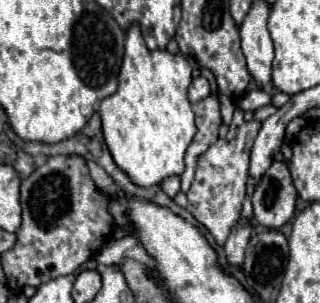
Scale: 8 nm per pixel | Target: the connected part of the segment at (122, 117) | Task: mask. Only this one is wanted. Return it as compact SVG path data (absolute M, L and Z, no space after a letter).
M138 23L130 25L124 49L118 89L100 103L102 133L116 165L128 173L132 183L152 187L184 171L184 153L196 135L194 113L188 101L192 67L182 53L150 51Z

